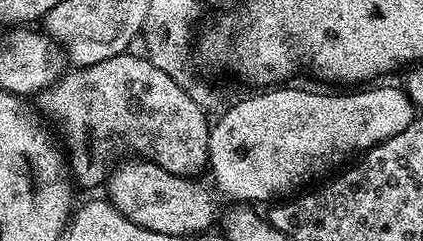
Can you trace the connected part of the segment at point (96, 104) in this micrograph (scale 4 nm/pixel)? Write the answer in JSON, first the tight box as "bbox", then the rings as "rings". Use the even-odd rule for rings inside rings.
{"bbox":[41,53,211,186],"rings":[[[134,53],[69,69],[41,91],[41,113],[62,125],[73,177],[86,186],[98,182],[97,176],[90,171],[90,150],[86,145],[94,141],[110,142],[113,138],[119,138],[131,155],[152,161],[164,168],[164,172],[179,174],[182,178],[194,178],[207,169],[211,127],[211,123],[206,122],[207,111],[196,104],[168,72],[160,72],[149,58]]]}

